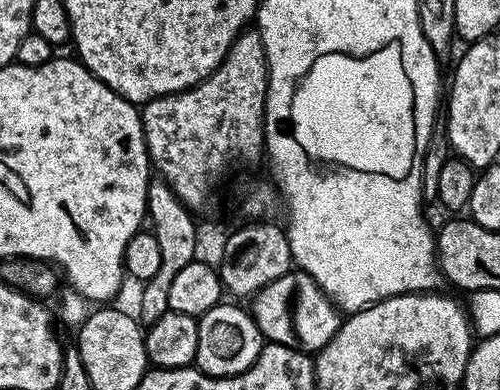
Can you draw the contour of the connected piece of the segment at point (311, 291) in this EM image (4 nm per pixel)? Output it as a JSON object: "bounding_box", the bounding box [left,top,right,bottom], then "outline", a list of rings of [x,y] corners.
{"bounding_box":[252,269,343,353],"outline":[[[291,269],[284,277],[276,277],[272,285],[264,285],[252,297],[254,323],[262,330],[263,340],[295,347],[298,351],[317,353],[332,341],[342,326],[343,316],[332,300],[312,281],[312,277],[301,269]]]}

